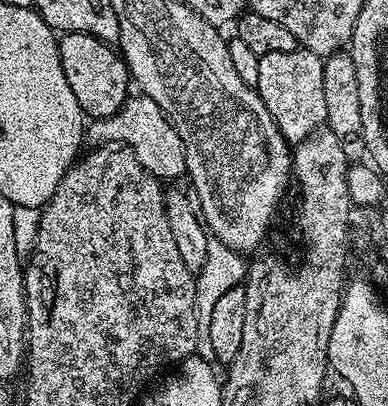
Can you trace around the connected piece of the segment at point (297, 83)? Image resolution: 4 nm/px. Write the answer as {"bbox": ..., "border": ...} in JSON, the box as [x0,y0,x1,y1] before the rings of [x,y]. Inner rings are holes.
{"bbox":[257,48,325,144],"border":[[[299,48],[295,52],[271,52],[257,59],[257,95],[263,100],[267,112],[276,120],[281,135],[290,144],[301,144],[325,122],[325,97],[323,96],[322,55]]]}

